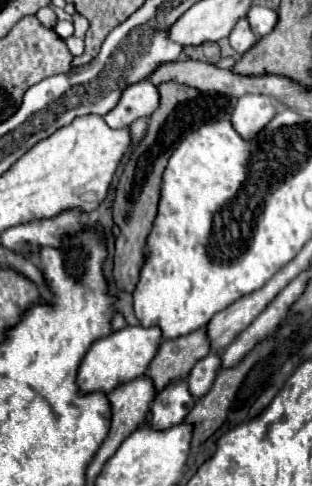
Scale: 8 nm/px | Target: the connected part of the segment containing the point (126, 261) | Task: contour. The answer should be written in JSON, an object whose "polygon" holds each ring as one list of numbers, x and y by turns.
{"polygon":[[164,81,158,85,160,89,160,109,150,117,148,131,144,139,138,143,134,153,130,155,116,187,114,199,114,221,120,227,120,237,116,239,116,255,114,255,114,285,124,291,134,291,140,265,144,259,144,241,148,237,148,229,152,229,152,221,156,217,156,205,160,199,160,181,162,173,168,165,168,157,174,153,180,143,180,135,190,131,190,127,200,127,202,123,216,121,224,115,230,115,236,107,236,99,230,95,212,95,202,93,194,87,180,85,176,81]]}

